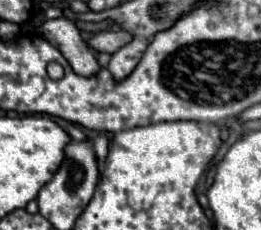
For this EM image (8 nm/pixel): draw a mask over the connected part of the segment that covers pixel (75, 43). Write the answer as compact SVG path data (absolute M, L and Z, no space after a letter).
M67 18L47 20L39 32L47 42L51 42L67 58L67 62L71 64L75 74L95 76L101 70L97 58L91 54L85 40L81 38L77 26L71 20L67 20Z

